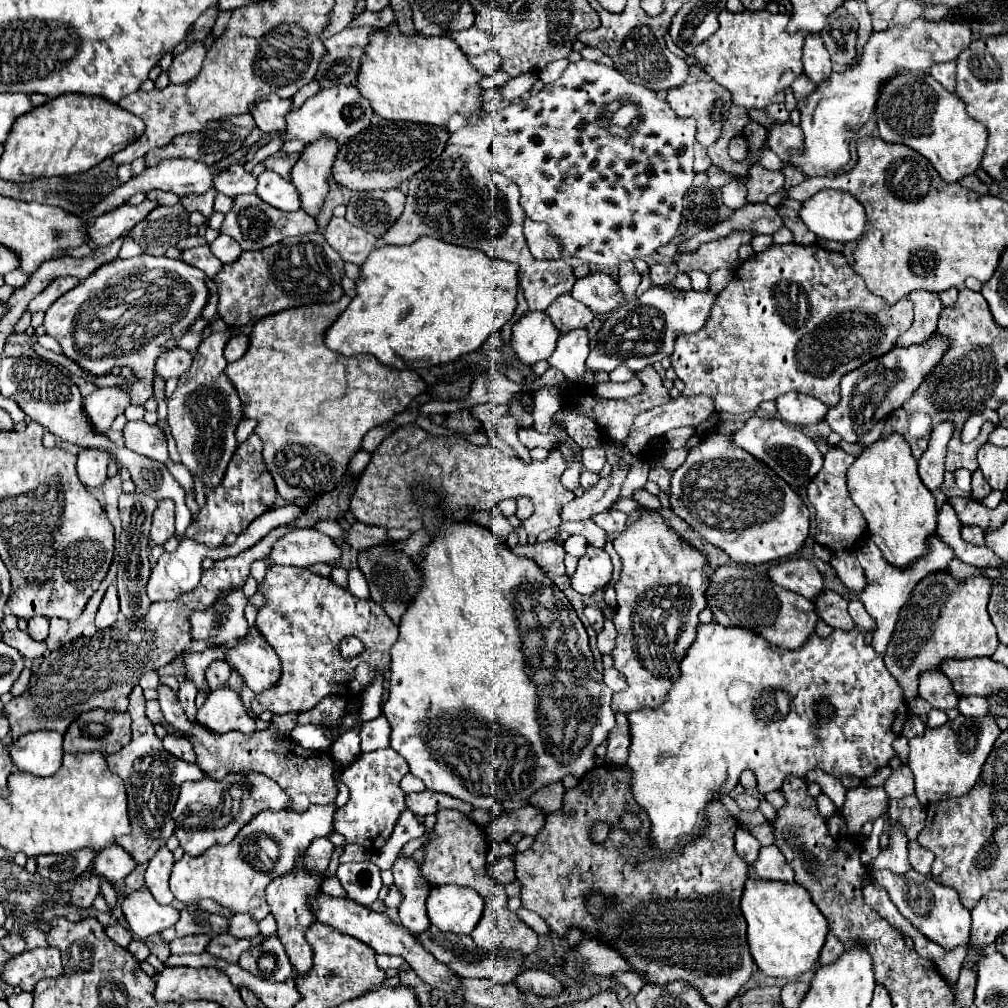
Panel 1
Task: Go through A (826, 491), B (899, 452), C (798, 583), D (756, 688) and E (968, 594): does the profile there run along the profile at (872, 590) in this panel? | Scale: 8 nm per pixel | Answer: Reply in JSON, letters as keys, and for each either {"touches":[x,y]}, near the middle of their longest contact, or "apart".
{"A":{"touches":[857,540]},"B":{"touches":[896,565]},"C":"apart","D":{"touches":[875,650]},"E":{"touches":[905,603]}}

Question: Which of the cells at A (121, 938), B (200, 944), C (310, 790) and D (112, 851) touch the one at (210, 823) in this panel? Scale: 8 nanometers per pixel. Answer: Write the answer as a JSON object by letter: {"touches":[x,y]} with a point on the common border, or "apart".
{"A":"apart","B":"apart","C":{"touches":[261,773]},"D":"apart"}

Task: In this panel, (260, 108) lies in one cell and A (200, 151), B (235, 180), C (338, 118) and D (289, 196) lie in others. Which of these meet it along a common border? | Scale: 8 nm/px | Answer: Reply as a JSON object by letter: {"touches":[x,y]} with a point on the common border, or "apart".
{"A":{"touches":[253,118]},"B":"apart","C":{"touches":[284,123]},"D":"apart"}

